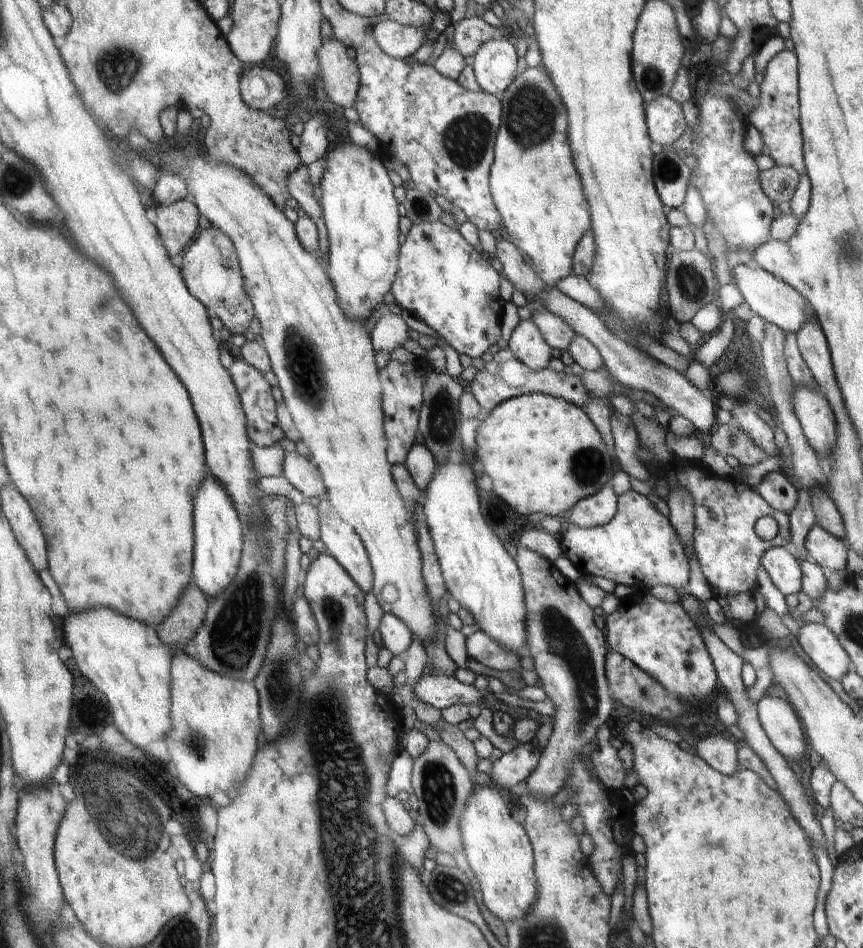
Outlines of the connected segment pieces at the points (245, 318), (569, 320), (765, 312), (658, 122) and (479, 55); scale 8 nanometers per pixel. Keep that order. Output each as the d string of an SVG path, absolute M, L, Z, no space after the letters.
M218 226L202 230L197 239L184 255L183 272L190 290L209 308L210 314L220 318L233 334L244 334L248 324L254 318L254 310L248 298L245 286L242 286L244 274L240 274L240 260L236 260L234 240Z
M550 287L548 292L542 294L544 308L548 312L560 316L574 332L587 338L600 352L603 365L606 370L626 388L626 390L638 390L652 394L660 403L664 404L666 410L675 416L680 415L694 424L698 434L705 440L712 435L718 425L714 404L708 396L704 396L701 390L688 380L686 375L656 361L653 357L645 354L640 347L632 346L618 338L610 328L607 328L591 310L586 306L568 298L565 292L560 292L556 287Z
M755 263L737 265L734 268L734 278L738 290L754 315L760 316L764 322L776 324L786 334L798 332L812 318L813 307L811 304L789 284L776 278L770 272L766 272L759 265Z
M658 96L650 104L645 105L649 136L653 140L654 148L674 145L681 141L686 120L682 110L673 97Z
M501 33L482 44L474 54L473 70L479 86L492 96L501 97L518 74L514 46Z

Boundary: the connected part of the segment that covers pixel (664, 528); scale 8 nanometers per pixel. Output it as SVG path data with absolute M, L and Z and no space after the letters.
M633 489L617 497L617 511L610 522L592 528L569 523L564 531L559 543L565 555L586 576L605 577L618 585L634 585L642 589L660 584L675 590L688 587L688 556L677 529L664 514L654 510L646 495L640 496Z

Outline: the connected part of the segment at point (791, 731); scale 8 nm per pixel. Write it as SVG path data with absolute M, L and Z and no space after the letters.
M767 695L756 706L758 720L765 729L768 740L775 749L786 758L802 764L806 752L804 732L793 706L786 700Z

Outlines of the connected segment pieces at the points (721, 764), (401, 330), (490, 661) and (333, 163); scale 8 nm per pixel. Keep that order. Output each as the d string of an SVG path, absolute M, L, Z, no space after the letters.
M706 736L696 744L698 754L718 772L738 772L737 745L733 738Z
M384 314L370 332L374 348L387 351L389 354L398 347L404 346L409 338L409 328L400 315Z
M478 629L470 636L465 637L465 645L469 657L477 660L490 669L502 670L521 670L520 660L514 654L504 652L498 648L490 636L486 636L482 630Z
M347 139L339 140L336 145L332 146L334 147L334 150L323 157L323 159L326 160L326 170L324 170L324 175L319 181L320 188L322 190L322 205L324 206L325 212L325 224L328 226L329 235L329 260L324 267L328 270L330 280L333 280L337 296L340 298L341 307L345 309L351 317L354 317L354 320L360 320L360 322L364 323L370 316L371 310L380 306L382 298L386 298L386 295L393 290L393 282L397 279L401 254L400 240L398 240L398 234L400 234L400 232L398 232L398 210L396 210L398 202L396 202L396 198L394 198L394 192L392 192L392 190L394 190L394 186L392 186L392 182L390 182L390 178L388 178L388 172L386 172L384 164L382 164L382 162L374 156L374 154L370 154L366 148L357 146L351 140Z

